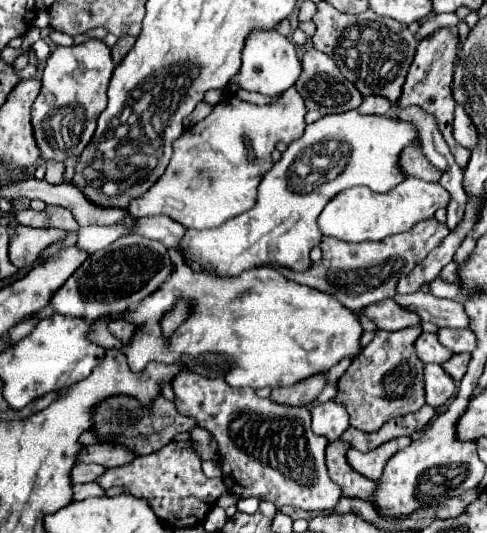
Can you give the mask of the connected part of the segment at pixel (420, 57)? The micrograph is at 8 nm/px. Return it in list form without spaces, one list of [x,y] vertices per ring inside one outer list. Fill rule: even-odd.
[[[448,27],[436,31],[432,37],[420,41],[418,51],[416,51],[416,57],[414,57],[414,61],[412,61],[412,65],[408,69],[406,81],[402,85],[402,95],[396,101],[396,105],[400,109],[410,107],[410,105],[416,105],[424,113],[430,113],[436,119],[438,129],[444,135],[444,139],[446,139],[450,151],[454,153],[456,161],[460,163],[460,167],[466,167],[468,157],[470,157],[470,149],[454,143],[454,137],[452,137],[454,99],[452,99],[452,87],[450,85],[452,85],[452,71],[454,71],[454,57],[456,57],[456,41],[458,41],[456,29],[448,29]]]

